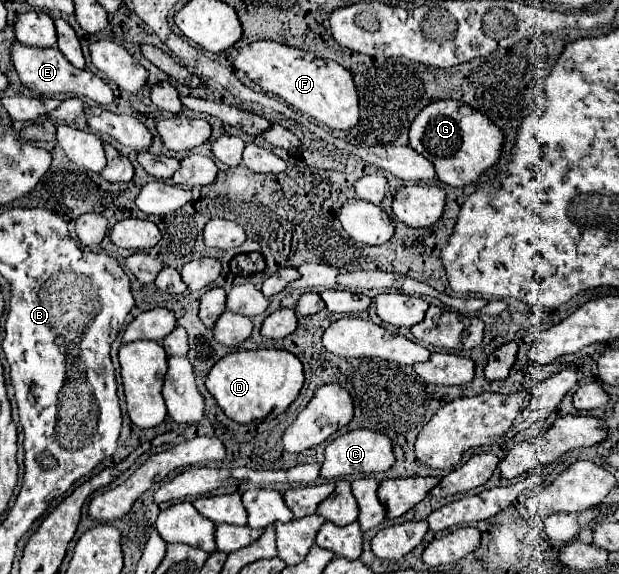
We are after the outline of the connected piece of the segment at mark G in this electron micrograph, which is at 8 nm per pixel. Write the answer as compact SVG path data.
M449 99L429 103L423 111L419 111L409 129L409 145L435 165L439 181L453 187L465 187L477 181L487 167L499 161L503 133L473 107Z

